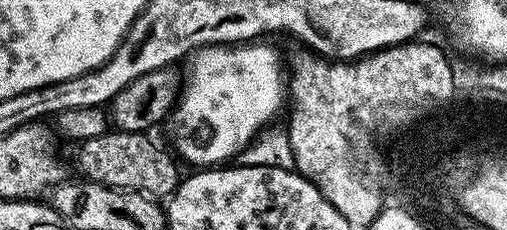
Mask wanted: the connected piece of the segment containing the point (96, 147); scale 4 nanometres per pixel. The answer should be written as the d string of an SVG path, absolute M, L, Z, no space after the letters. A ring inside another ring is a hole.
M109 131L98 135L94 139L86 139L75 146L76 165L80 168L79 176L89 181L96 181L100 185L108 185L111 189L129 189L135 193L144 193L153 199L167 199L176 192L176 186L182 180L182 172L176 164L177 158L167 148L155 145L148 138L147 132L142 133L121 133Z

